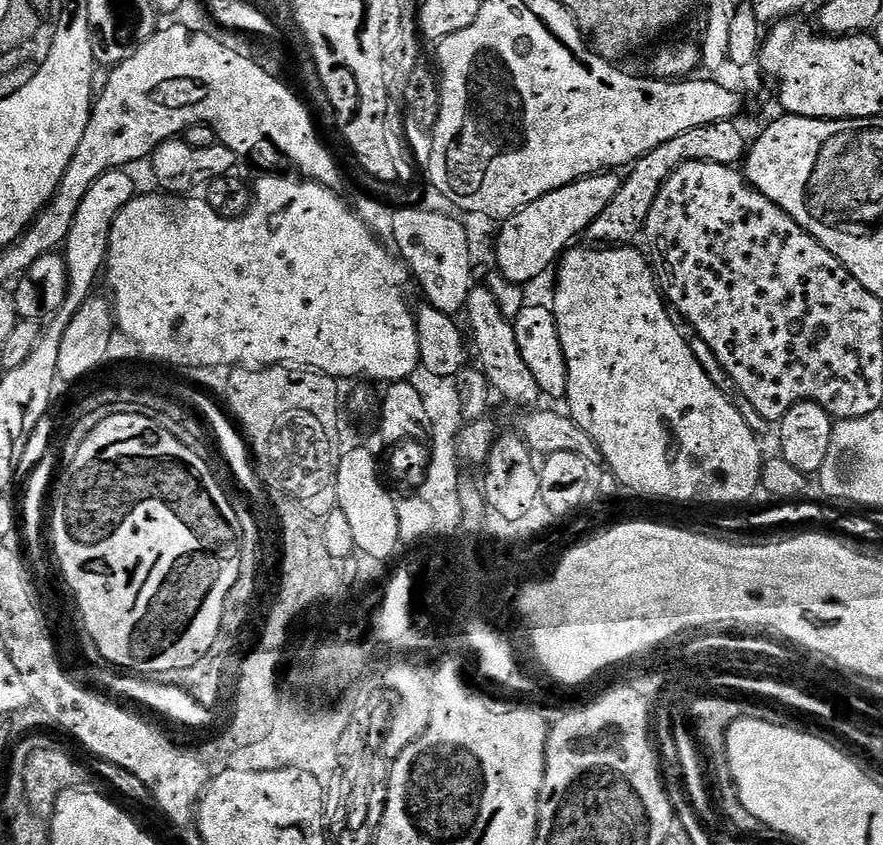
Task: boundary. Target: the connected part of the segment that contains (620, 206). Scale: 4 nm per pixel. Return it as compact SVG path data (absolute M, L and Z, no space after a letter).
M723 120L708 126L695 127L678 138L663 143L631 165L621 181L619 192L609 206L588 227L586 236L591 243L610 246L626 246L643 235L646 218L654 204L658 190L668 180L670 172L686 161L708 161L718 165L739 165L747 155L748 140L744 138L735 121Z

